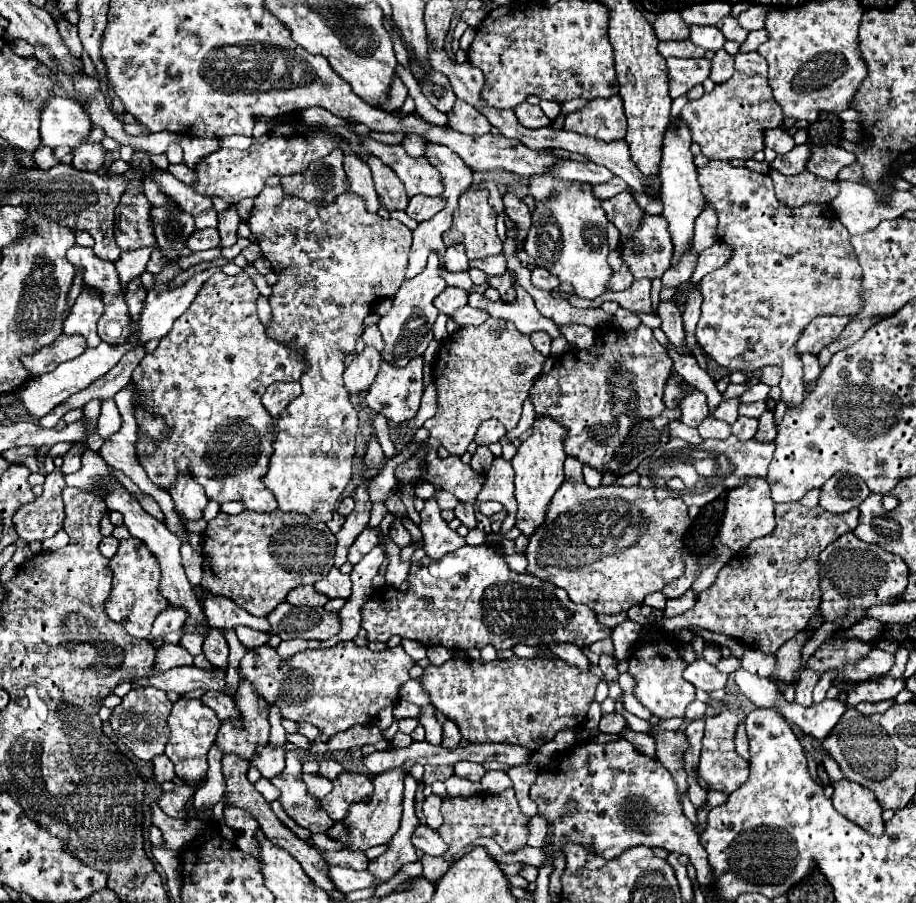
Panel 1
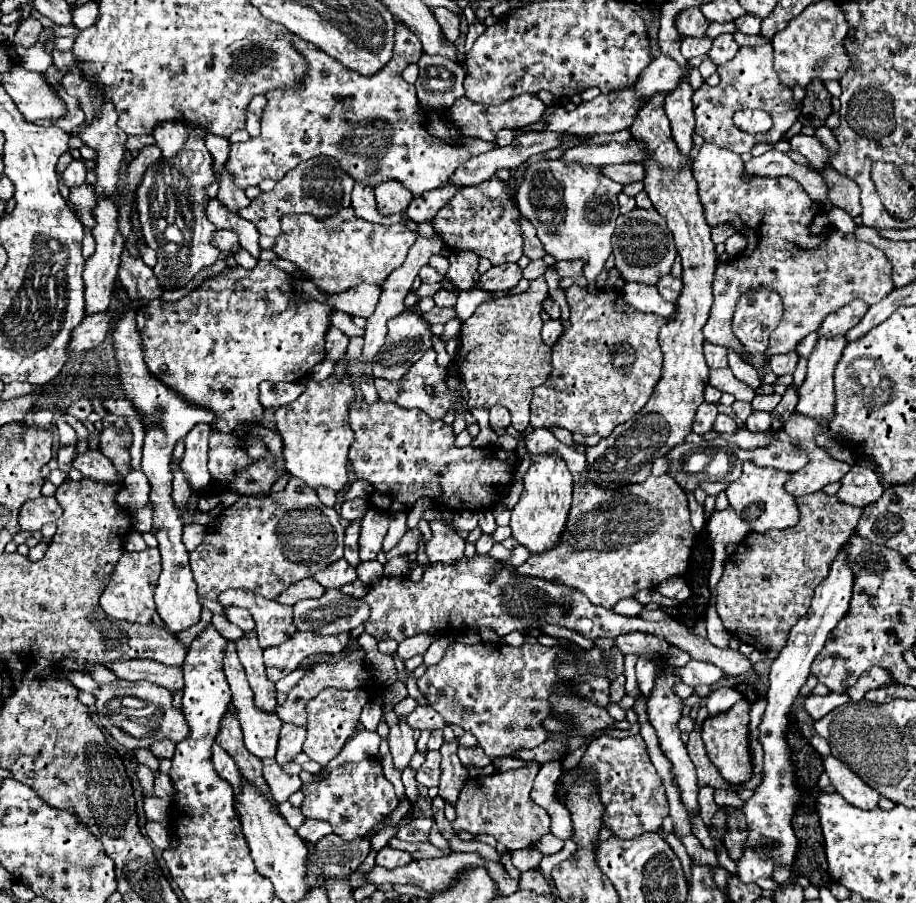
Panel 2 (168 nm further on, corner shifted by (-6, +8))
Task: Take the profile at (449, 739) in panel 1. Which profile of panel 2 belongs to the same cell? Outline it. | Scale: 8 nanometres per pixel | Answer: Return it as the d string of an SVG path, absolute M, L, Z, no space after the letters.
M458 741L444 743L440 749L440 753L442 753L442 777L440 777L440 785L438 785L438 789L440 789L438 795L450 805L456 805L458 793L460 793L462 785L468 781L468 771L460 763L456 749L458 749Z

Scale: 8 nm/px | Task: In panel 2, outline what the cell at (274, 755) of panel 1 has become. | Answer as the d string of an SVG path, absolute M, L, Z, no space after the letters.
M230 641L230 645L226 647L226 659L224 659L224 673L226 673L226 679L228 679L228 685L230 685L230 691L232 691L232 705L236 707L236 717L240 721L240 727L244 731L244 743L246 743L246 749L260 757L260 759L268 759L268 757L274 757L276 753L276 745L278 745L278 729L282 725L282 721L278 719L276 713L266 713L262 709L258 709L254 705L254 699L252 699L252 693L250 693L250 687L248 687L248 681L246 681L246 673L238 661L238 655L234 653L234 641Z

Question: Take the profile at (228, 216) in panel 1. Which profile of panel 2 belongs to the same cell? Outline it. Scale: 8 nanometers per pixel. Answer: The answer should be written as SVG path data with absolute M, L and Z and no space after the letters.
M226 169L220 171L220 191L218 191L218 201L222 201L222 205L226 205L232 213L236 213L238 209L246 207L250 203L250 199L244 195L244 191L230 179L230 173Z

